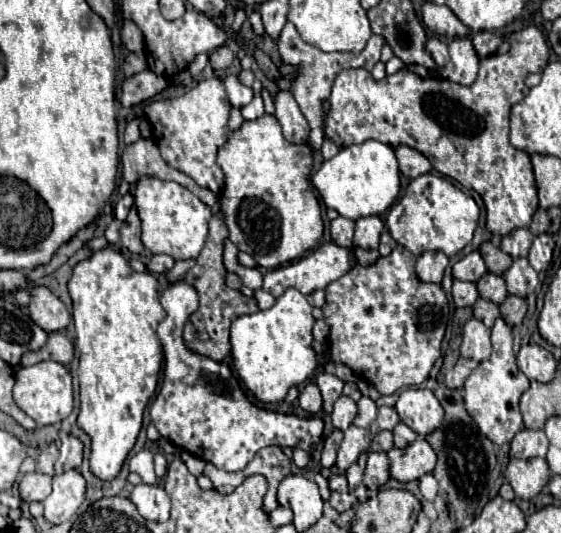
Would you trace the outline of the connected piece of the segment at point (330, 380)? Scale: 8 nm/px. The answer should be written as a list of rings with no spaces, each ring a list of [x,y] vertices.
[[[321,371],[321,373],[317,373],[315,383],[317,383],[317,387],[319,387],[321,395],[323,395],[323,409],[325,409],[327,413],[331,413],[335,399],[339,399],[339,397],[341,397],[343,381],[341,381],[341,379],[337,379],[335,375],[329,375],[329,373]]]

